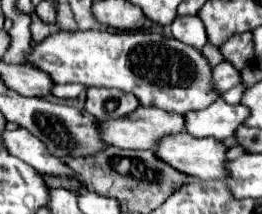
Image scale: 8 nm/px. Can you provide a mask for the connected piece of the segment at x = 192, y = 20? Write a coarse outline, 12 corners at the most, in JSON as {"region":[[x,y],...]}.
{"region":[[176,16],[172,36],[194,48],[208,42],[198,16]]}

